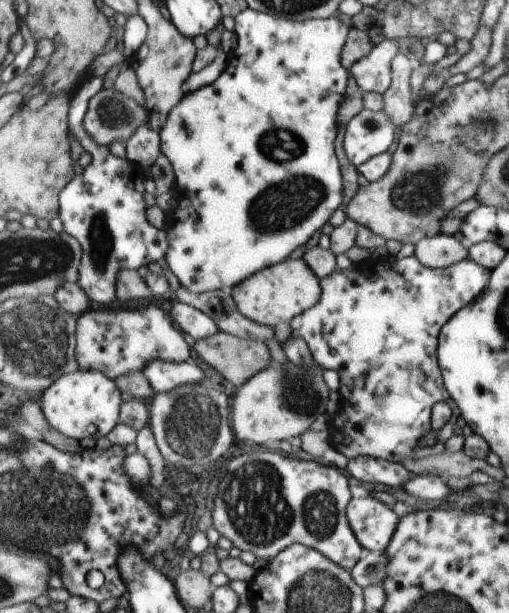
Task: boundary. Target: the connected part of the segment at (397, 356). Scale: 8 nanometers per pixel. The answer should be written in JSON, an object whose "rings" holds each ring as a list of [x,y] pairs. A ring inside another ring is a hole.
{"rings":[[[388,255],[382,261],[370,258],[357,263],[353,269],[338,267],[323,283],[323,298],[310,311],[298,315],[292,322],[292,336],[302,337],[310,346],[314,360],[324,369],[336,370],[340,374],[338,390],[341,398],[348,398],[356,414],[364,416],[366,428],[342,428],[330,424],[334,448],[351,459],[359,456],[381,458],[393,463],[402,463],[408,458],[421,459],[447,452],[446,442],[454,435],[460,409],[444,386],[443,376],[436,360],[436,342],[442,326],[461,308],[478,298],[490,286],[490,269],[476,264],[470,258],[450,265],[445,269],[424,266],[416,255],[405,259]],[[436,402],[447,402],[452,415],[437,431],[437,443],[433,447],[420,447],[421,436],[432,431],[430,422],[432,406]]]}

